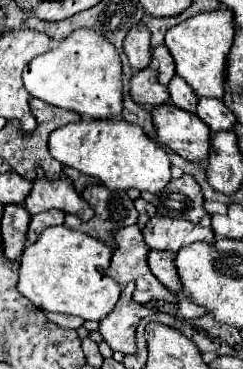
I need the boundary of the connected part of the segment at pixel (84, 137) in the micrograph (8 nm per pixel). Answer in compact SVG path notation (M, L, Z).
M90 119L64 125L50 133L50 153L62 165L96 177L110 191L150 191L160 193L170 183L170 159L146 133L124 119Z

